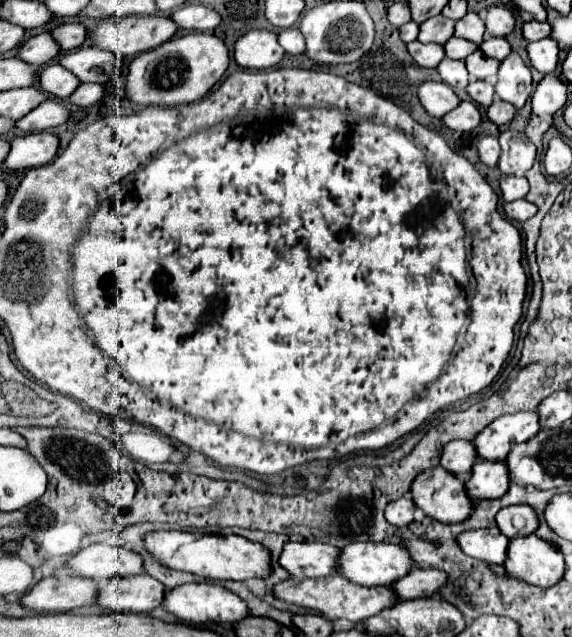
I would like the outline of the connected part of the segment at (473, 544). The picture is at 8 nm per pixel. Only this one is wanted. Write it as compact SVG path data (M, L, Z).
M497 527L465 531L457 537L457 541L461 549L475 559L487 563L503 563L507 559L509 537L505 537Z

